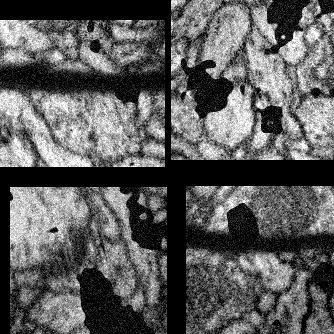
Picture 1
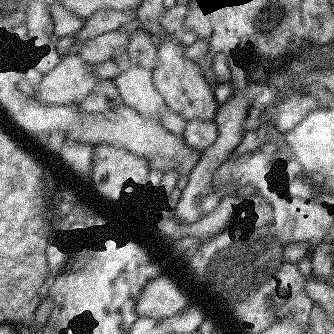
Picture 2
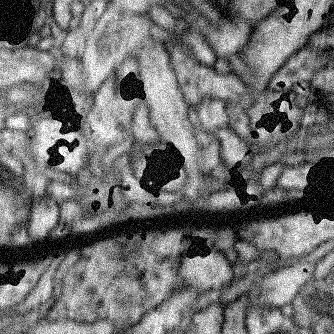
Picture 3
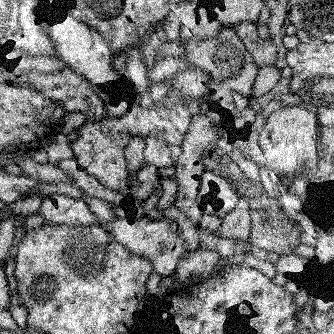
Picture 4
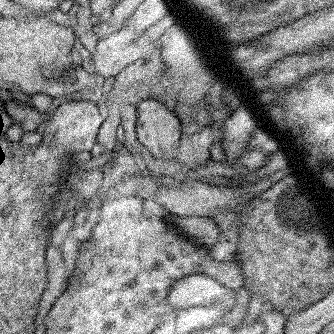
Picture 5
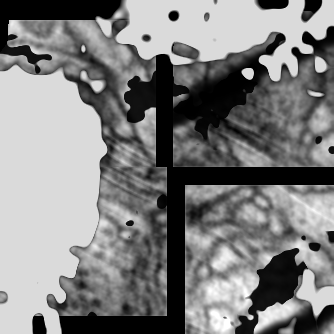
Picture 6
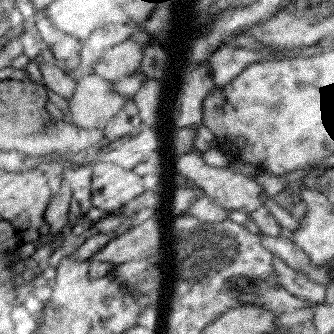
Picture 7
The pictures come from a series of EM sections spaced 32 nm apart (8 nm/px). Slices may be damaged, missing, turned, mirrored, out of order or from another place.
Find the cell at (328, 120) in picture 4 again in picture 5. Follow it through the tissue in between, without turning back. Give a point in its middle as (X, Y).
(42, 103)

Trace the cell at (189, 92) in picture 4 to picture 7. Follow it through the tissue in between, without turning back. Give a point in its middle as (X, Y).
(156, 63)

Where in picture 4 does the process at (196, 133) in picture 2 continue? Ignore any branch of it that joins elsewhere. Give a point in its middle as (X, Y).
(158, 153)

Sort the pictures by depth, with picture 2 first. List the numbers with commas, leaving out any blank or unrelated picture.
2, 7, 5, 1, 6, 3, 4

